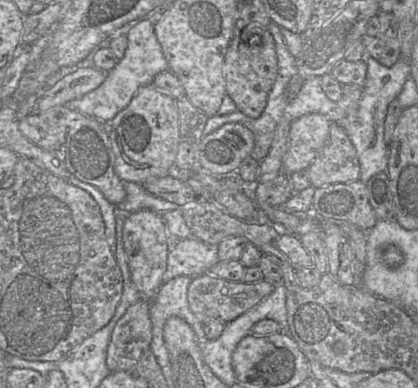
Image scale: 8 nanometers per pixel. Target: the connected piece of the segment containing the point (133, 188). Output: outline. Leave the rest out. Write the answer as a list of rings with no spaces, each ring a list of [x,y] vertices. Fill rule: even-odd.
[[[125,182],[125,189],[127,192],[126,198],[116,205],[119,210],[129,213],[139,210],[151,210],[159,214],[172,210],[181,210],[182,205],[156,197],[141,184]]]

